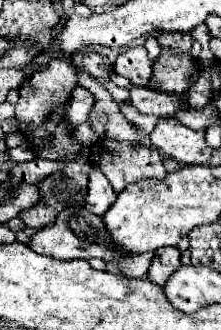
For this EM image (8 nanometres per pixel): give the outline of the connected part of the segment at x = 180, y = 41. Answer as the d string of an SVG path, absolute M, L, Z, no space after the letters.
M163 33L157 37L161 49L171 49L177 55L189 53L193 45L193 37L189 33Z

